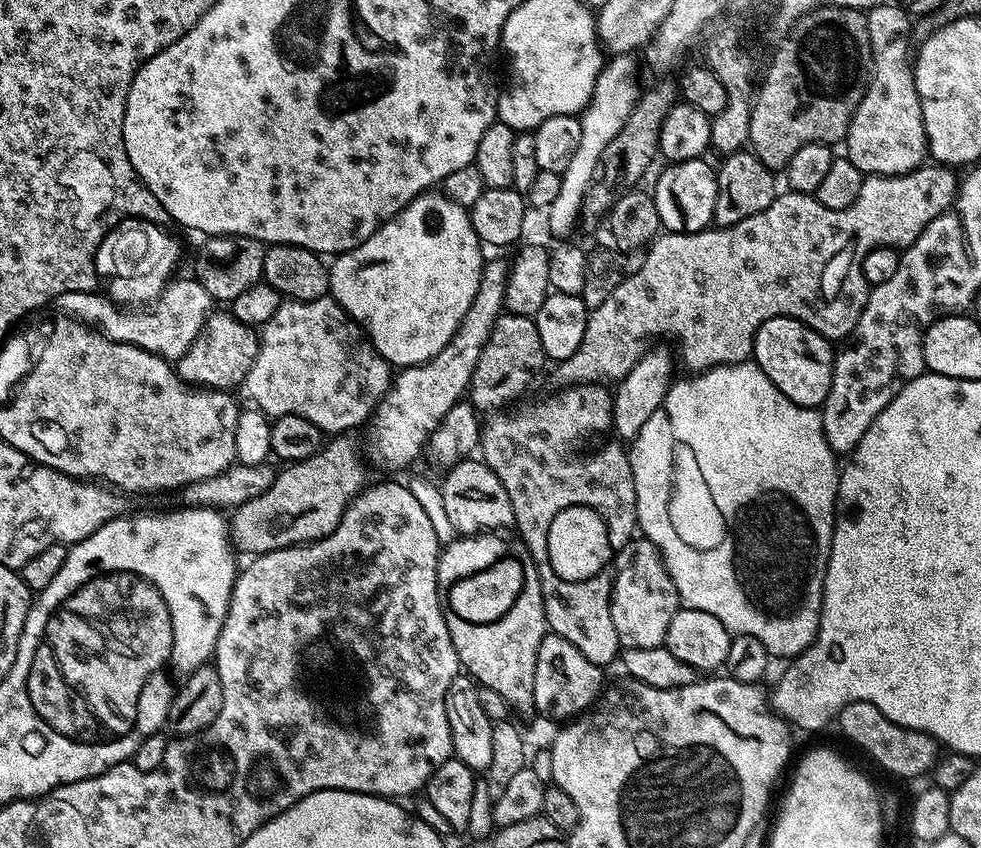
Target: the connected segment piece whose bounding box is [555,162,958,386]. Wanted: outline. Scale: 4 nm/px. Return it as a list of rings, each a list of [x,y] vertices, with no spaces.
[[[928,162],[912,172],[907,172],[901,176],[865,175],[862,182],[862,190],[858,190],[858,198],[854,198],[854,202],[850,206],[846,206],[846,210],[830,210],[826,206],[819,204],[816,201],[815,195],[788,190],[785,191],[785,196],[784,193],[777,195],[776,200],[770,202],[770,206],[766,206],[766,210],[762,210],[758,214],[750,214],[750,218],[742,218],[742,222],[731,224],[728,228],[709,226],[703,232],[664,232],[657,235],[656,239],[648,245],[643,253],[643,256],[645,255],[644,261],[637,268],[635,265],[625,275],[624,280],[618,286],[618,290],[614,290],[614,294],[610,294],[610,298],[606,298],[606,302],[602,302],[602,306],[589,311],[588,321],[586,322],[586,334],[582,334],[582,346],[578,346],[578,350],[574,354],[570,354],[568,360],[559,361],[555,365],[556,376],[561,380],[559,383],[564,386],[575,386],[577,384],[608,382],[604,380],[612,380],[611,382],[620,381],[632,369],[634,363],[632,340],[648,340],[651,336],[665,336],[666,339],[673,340],[676,343],[674,352],[678,357],[679,363],[681,360],[689,368],[687,371],[692,374],[705,372],[707,368],[717,368],[723,364],[743,364],[752,356],[752,347],[754,346],[754,338],[758,334],[758,326],[770,318],[778,318],[779,316],[789,316],[798,322],[808,324],[818,335],[824,336],[830,342],[843,342],[847,340],[856,325],[854,310],[859,310],[866,306],[870,291],[870,286],[865,280],[858,278],[862,258],[866,258],[866,254],[870,254],[870,250],[875,248],[903,250],[910,247],[918,238],[918,234],[922,234],[922,230],[926,230],[929,222],[934,218],[938,218],[938,214],[942,214],[948,209],[952,205],[953,200],[956,199],[958,176],[955,176],[952,172],[955,171],[951,167]]]

